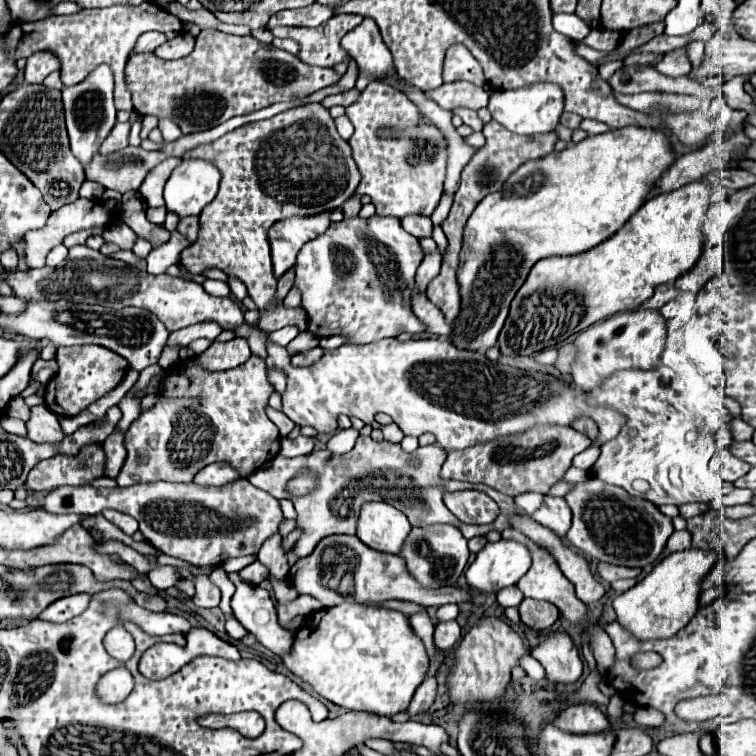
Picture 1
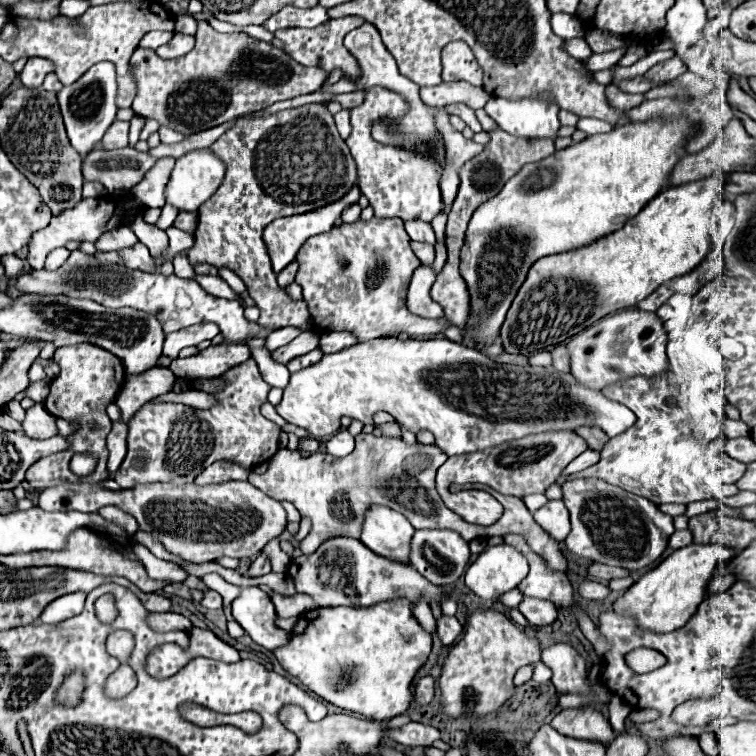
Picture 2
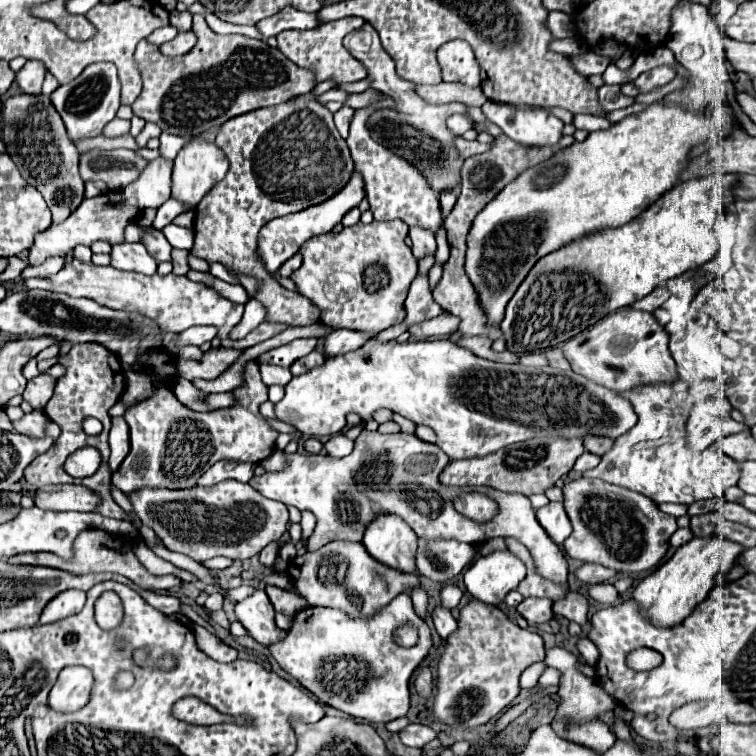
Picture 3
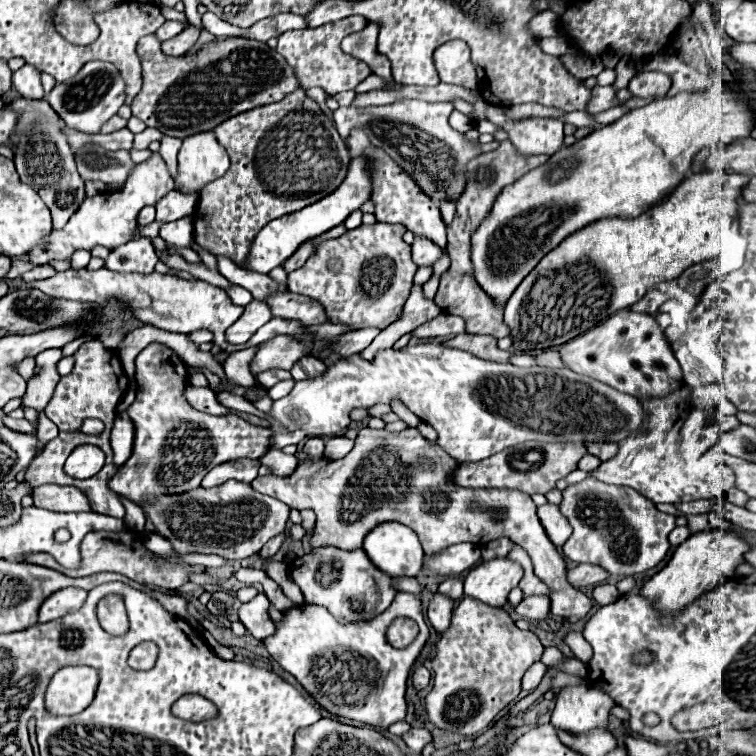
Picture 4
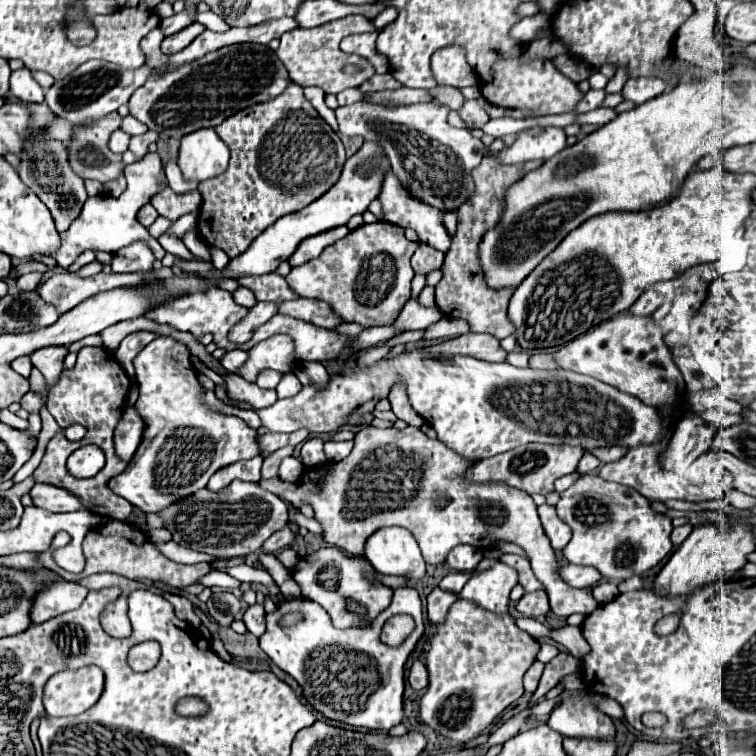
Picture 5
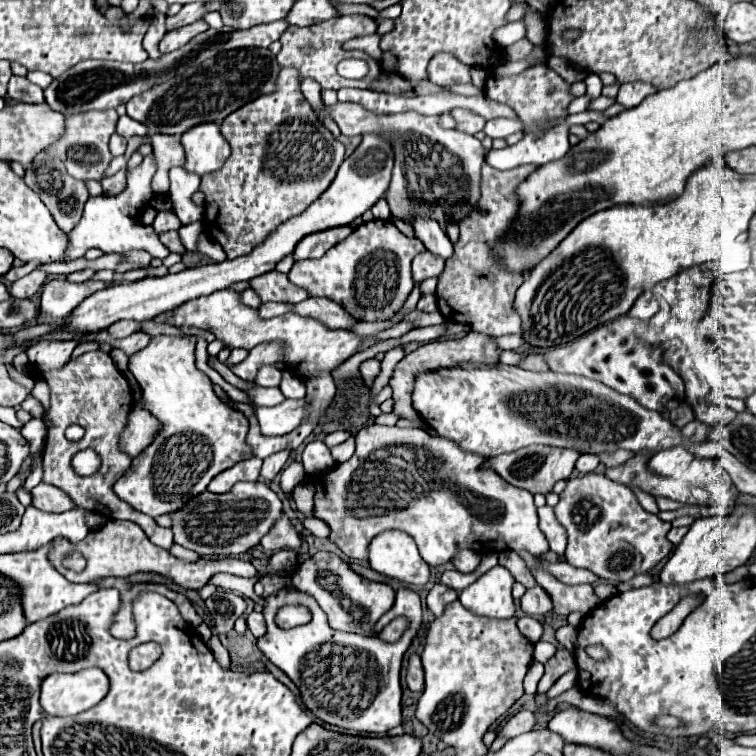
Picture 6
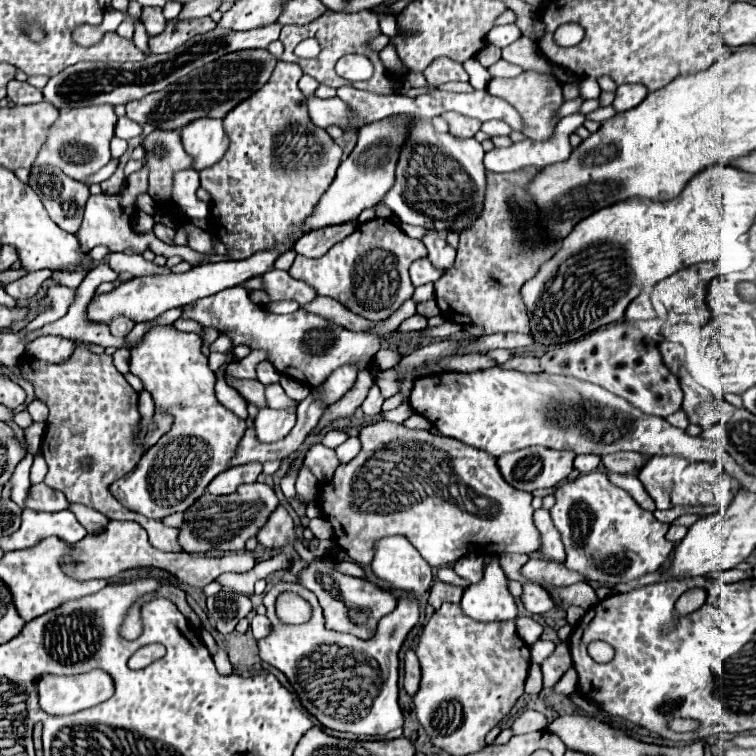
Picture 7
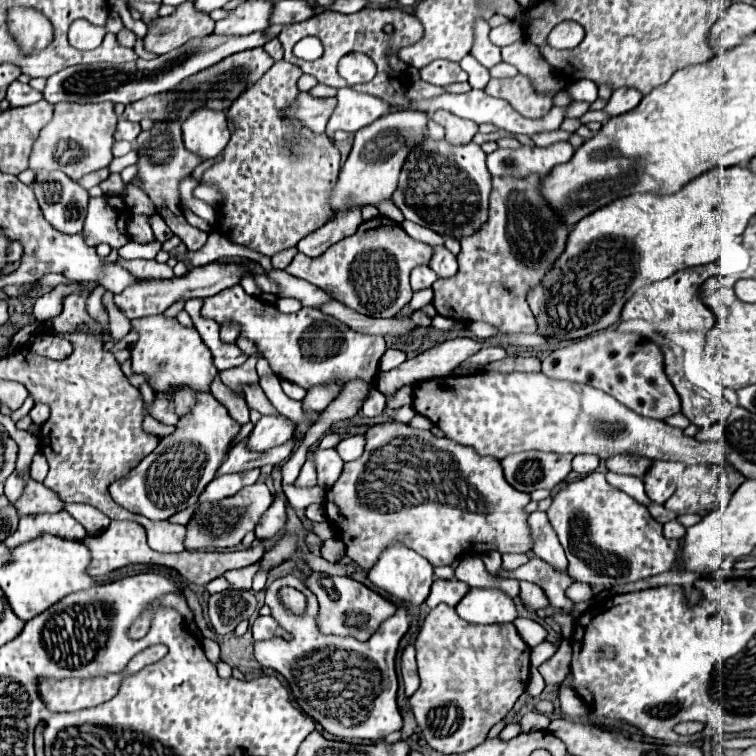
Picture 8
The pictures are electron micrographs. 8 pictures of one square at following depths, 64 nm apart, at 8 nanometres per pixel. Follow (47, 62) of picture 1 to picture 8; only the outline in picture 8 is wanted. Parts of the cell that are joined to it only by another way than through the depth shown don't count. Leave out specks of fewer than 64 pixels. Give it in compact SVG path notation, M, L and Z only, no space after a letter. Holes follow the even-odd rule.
M12 82L8 86L8 94L6 100L12 104L12 108L20 108L20 106L30 106L42 100L42 92L34 90L30 84L22 84L22 82Z

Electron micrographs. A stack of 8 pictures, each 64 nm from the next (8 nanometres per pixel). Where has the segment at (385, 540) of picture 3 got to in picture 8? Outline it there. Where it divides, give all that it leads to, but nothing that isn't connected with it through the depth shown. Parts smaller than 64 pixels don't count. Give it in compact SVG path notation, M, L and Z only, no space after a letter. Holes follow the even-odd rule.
M392 542L392 544L388 544L384 548L384 552L378 558L378 562L372 566L370 580L378 588L386 590L388 594L412 604L414 608L418 608L430 594L430 586L434 582L434 574L432 574L432 564L428 564L428 560L424 560L414 550L406 548L402 542Z

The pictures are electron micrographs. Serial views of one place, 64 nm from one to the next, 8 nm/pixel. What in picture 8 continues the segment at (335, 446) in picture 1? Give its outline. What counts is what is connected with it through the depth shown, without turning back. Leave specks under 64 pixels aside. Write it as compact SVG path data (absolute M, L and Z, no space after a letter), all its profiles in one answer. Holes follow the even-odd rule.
M356 435L343 439L342 442L336 446L336 450L338 450L338 454L340 454L340 458L342 458L344 462L352 462L352 460L356 460L356 458L362 456L362 452L365 450L365 444L364 436Z

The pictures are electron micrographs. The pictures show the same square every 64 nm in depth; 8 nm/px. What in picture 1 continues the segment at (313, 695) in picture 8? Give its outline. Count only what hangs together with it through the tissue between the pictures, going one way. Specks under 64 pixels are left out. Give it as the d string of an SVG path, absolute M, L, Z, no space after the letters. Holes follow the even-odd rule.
M340 604L308 614L294 636L292 652L282 656L282 660L290 672L312 684L312 688L326 700L346 710L368 710L380 716L404 712L428 670L428 656L420 638L412 632L406 614L378 606L366 608L360 604Z

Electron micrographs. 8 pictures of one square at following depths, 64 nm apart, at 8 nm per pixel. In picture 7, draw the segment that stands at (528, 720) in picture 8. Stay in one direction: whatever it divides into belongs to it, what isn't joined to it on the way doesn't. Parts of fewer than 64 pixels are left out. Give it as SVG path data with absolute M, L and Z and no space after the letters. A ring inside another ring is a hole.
M526 710L522 712L514 724L510 726L512 734L524 734L524 732L536 732L536 730L544 730L546 728L546 720L540 712L536 710Z

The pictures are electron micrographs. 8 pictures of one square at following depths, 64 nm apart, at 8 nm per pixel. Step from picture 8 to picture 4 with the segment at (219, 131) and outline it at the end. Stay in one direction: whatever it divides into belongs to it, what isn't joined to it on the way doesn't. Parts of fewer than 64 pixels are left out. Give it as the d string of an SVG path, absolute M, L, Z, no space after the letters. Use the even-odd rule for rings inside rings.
M198 132L184 138L184 144L178 152L178 192L200 194L206 184L222 178L228 166L230 158L216 142L214 132Z

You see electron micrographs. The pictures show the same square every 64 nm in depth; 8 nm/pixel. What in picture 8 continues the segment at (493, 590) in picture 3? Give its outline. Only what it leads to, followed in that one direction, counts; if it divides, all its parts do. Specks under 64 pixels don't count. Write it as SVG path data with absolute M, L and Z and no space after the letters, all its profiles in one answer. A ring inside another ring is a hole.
M488 552L488 554L484 556L484 564L486 564L486 570L488 570L490 574L498 574L500 564L502 564L500 552ZM470 588L456 610L470 624L506 624L518 618L514 600L494 588Z

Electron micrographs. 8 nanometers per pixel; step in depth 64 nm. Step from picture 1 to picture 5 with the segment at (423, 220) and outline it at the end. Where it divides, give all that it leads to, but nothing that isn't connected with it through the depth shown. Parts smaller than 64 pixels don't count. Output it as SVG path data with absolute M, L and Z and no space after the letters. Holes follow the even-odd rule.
M418 242L418 248L412 256L412 266L416 274L428 274L444 264L444 252L438 252L436 248L430 248L428 244Z

